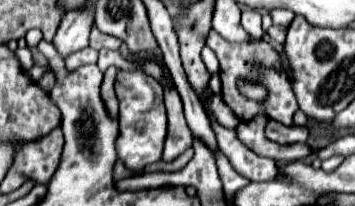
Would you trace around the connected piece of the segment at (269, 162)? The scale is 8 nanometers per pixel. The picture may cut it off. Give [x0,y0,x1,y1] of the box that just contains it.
[201,87,277,181]

